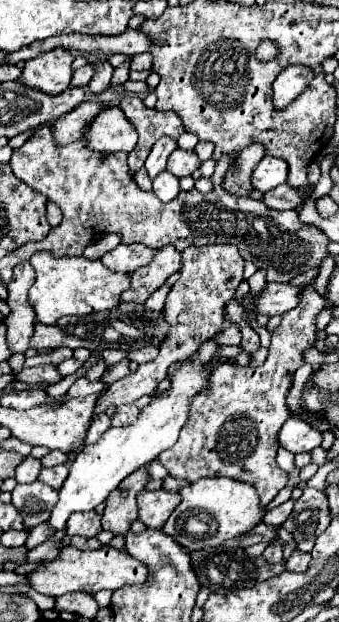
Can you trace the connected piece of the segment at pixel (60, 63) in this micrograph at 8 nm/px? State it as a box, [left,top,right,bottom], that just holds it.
[19,48,75,96]

